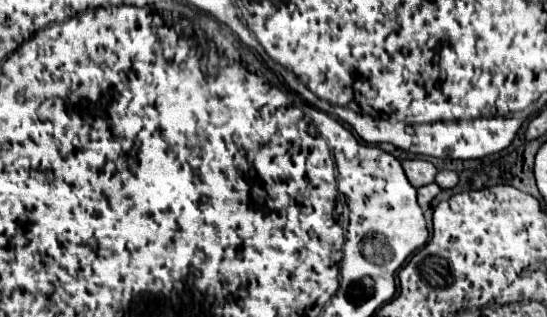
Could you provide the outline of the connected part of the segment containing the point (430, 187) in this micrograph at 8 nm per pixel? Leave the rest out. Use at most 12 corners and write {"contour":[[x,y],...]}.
{"contour":[[426,184],[418,190],[418,204],[428,208],[440,186]]}

